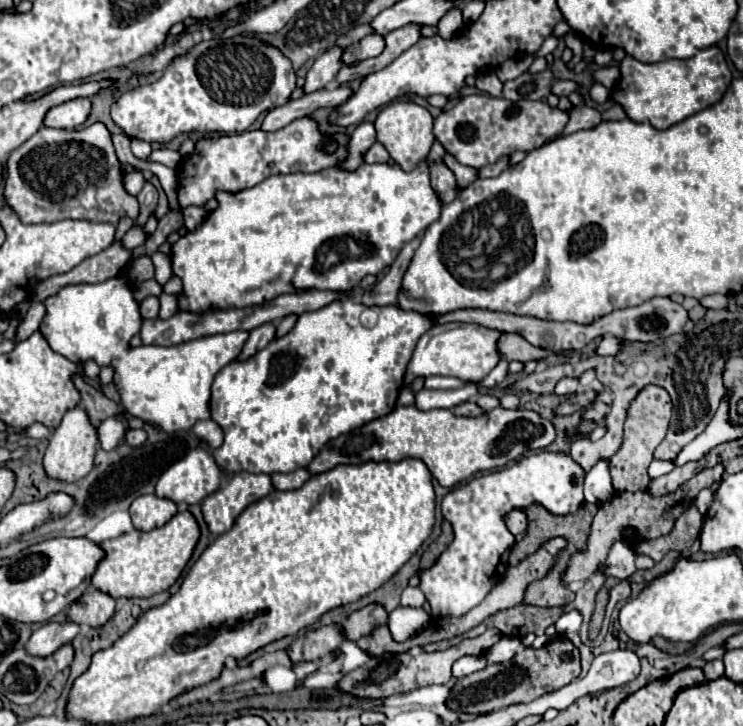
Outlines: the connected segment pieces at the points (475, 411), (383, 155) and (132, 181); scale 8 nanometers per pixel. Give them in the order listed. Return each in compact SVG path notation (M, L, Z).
M466 401L466 403L458 405L458 407L454 407L452 413L454 413L454 415L464 415L464 417L478 417L478 415L482 415L484 411L482 411L474 401Z
M376 141L376 143L366 151L364 161L366 161L366 163L388 163L388 161L390 161L390 155L388 155L388 151L384 149L384 145Z
M134 171L134 173L124 175L124 177L122 177L122 183L124 183L126 193L130 193L130 195L138 195L140 189L142 189L142 185L144 185L144 177L142 177L140 171Z

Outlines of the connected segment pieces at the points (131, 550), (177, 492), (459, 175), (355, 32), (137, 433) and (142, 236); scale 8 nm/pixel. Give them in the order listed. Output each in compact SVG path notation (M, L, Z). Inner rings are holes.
M190 511L176 513L166 525L152 529L152 531L138 531L132 529L130 533L124 533L116 539L108 539L100 543L100 549L106 553L102 561L98 563L98 569L92 577L92 587L96 587L102 593L108 593L110 597L152 597L154 593L166 591L170 585L176 583L180 573L184 571L184 565L188 563L194 545L198 543L200 529L196 519Z
M206 447L192 449L182 461L170 465L168 473L164 471L162 481L168 483L156 485L156 495L166 497L174 503L194 505L200 503L210 493L220 487L220 469L214 457L206 451Z
M446 153L442 161L444 161L444 165L456 175L456 187L458 187L458 189L466 189L468 185L472 185L472 183L478 179L478 169L466 167L466 165L458 163L450 153Z
M363 24L351 29L348 33L344 34L342 37L339 37L335 42L335 45L345 48L348 45L360 41L365 36L373 33L370 24Z
M128 429L126 431L126 435L124 435L124 439L126 439L126 443L128 445L142 445L144 441L146 441L146 431L144 429Z
M134 225L124 237L122 237L122 245L126 247L126 249L134 249L134 247L138 247L138 245L142 245L144 241L146 241L146 231L144 231L144 227L142 225Z

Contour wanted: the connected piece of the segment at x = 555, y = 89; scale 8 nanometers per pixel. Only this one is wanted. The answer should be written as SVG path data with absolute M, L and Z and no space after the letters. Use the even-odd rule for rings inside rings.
M556 81L556 83L552 85L550 93L562 97L562 95L570 95L574 89L576 89L576 83L574 83L574 81Z

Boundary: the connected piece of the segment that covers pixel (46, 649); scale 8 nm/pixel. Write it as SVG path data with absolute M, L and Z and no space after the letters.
M66 621L66 623L46 623L42 627L38 627L28 645L26 651L30 655L38 655L38 657L48 657L52 655L56 649L60 649L62 645L70 643L76 635L80 633L78 623Z

